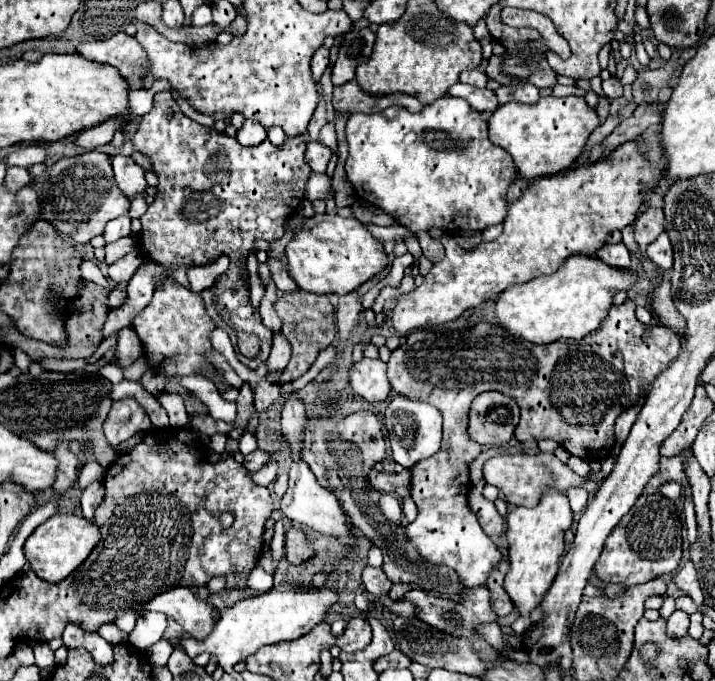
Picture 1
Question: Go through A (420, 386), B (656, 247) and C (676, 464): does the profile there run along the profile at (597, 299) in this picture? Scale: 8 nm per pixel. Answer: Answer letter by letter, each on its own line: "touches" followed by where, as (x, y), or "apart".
A: touches (557, 339)
B: apart
C: apart

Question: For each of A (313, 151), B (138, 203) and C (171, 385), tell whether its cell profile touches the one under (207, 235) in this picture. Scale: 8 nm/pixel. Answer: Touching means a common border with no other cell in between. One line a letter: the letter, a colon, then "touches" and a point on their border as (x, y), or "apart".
A: touches (305, 159)
B: touches (144, 212)
C: touches (212, 320)

